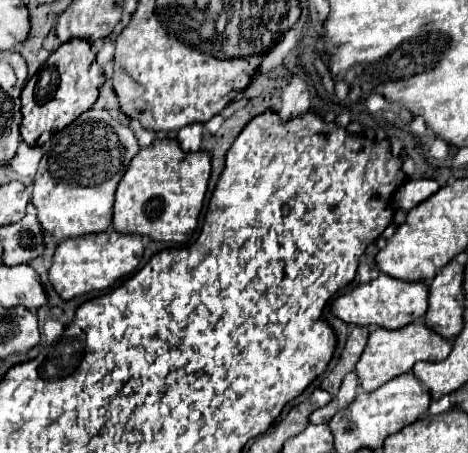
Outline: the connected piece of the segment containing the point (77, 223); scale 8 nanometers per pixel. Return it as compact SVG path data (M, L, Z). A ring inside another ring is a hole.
M91 108L53 134L43 146L43 158L33 182L31 202L41 228L57 240L107 230L111 226L115 188L137 152L139 146L131 128L111 118L107 110Z

